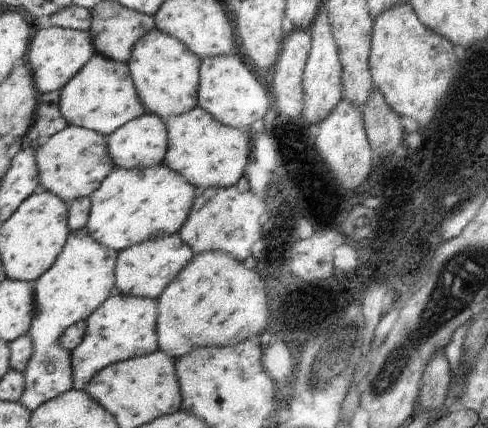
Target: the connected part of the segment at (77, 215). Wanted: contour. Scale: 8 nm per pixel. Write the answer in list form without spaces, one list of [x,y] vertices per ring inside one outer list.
[[[70,124],[47,141],[38,142],[42,189],[60,196],[68,204],[71,231],[87,228],[91,215],[91,196],[116,169],[109,148],[109,141],[104,134]]]

